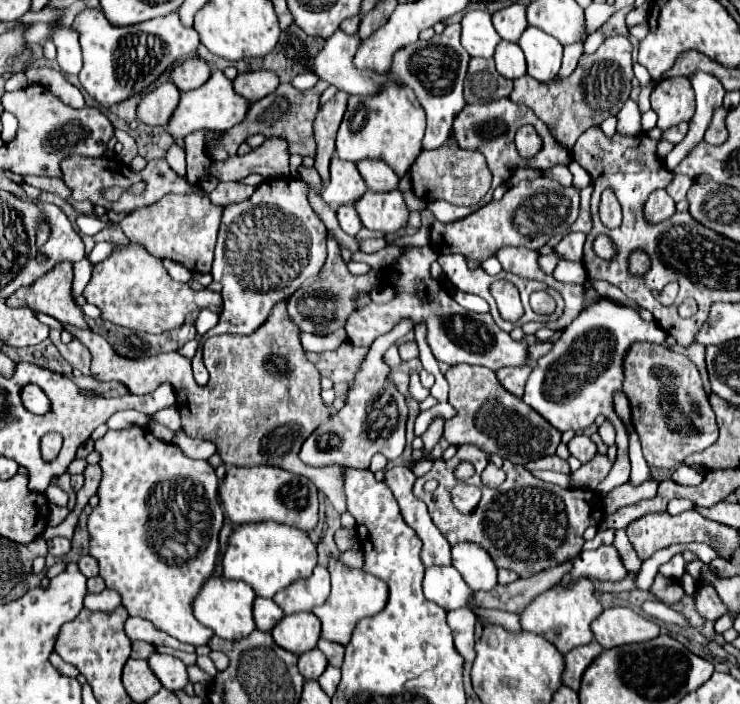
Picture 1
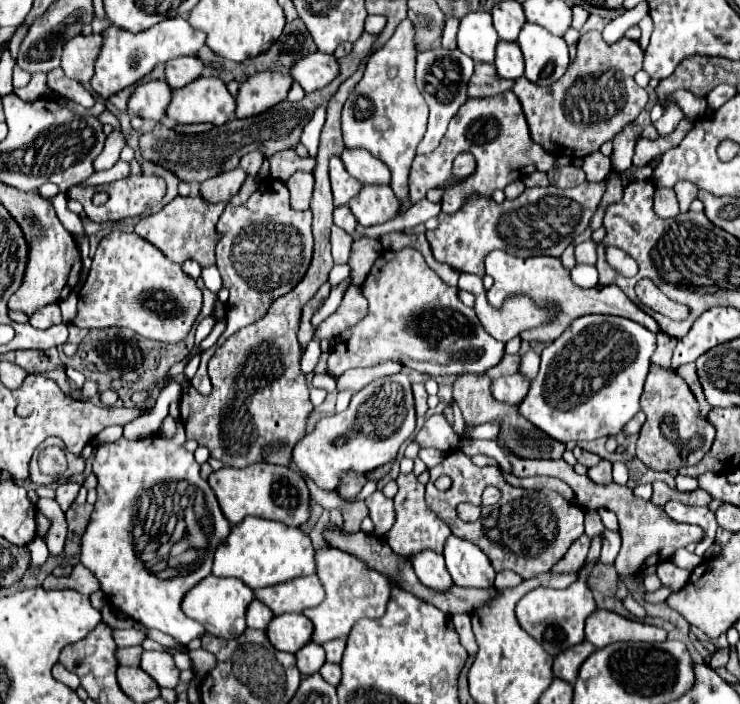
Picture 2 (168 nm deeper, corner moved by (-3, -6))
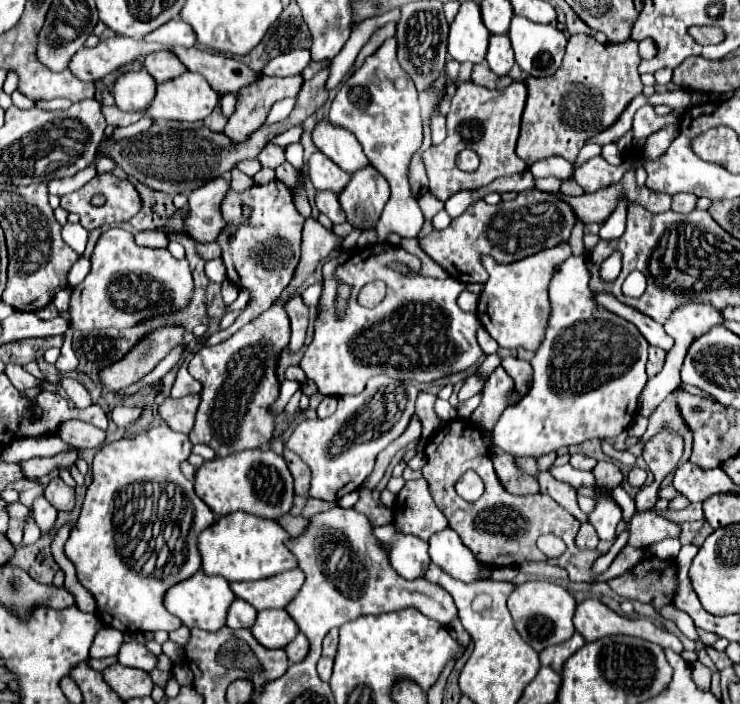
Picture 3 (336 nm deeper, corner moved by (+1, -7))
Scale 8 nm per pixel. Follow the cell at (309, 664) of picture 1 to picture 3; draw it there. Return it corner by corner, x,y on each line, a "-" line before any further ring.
298,632
296,638
286,646
286,654
288,654
290,664
296,664
296,662
304,660
304,656
308,654
308,640
302,632

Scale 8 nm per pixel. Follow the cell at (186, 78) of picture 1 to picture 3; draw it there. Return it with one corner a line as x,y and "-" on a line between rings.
152,52
144,58
142,66
156,82
168,82
186,70
186,66
180,64
172,52

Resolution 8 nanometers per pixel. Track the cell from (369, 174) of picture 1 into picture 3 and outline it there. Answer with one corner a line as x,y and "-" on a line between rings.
322,120
314,126
312,142
320,152
324,152
346,172
354,172
356,168
370,164
360,150
360,142
356,142
356,136
340,126
334,126
328,120

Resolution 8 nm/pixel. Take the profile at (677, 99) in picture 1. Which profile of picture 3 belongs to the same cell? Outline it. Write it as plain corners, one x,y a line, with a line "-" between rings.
642,106
636,114
634,114
634,126
632,126
632,132
634,132
634,138
640,140
640,138
648,138
650,134
662,130
664,126
668,124
676,124
678,122
678,112
672,112
668,116
658,116
654,112
654,106

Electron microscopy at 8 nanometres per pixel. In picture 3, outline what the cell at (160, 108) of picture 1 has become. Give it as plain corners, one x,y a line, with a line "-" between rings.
124,70
112,86
114,102
120,110
146,110
156,94
156,82
146,70

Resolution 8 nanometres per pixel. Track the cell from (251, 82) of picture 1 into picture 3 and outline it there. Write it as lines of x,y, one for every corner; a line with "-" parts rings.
300,74
288,78
260,76
260,82
256,82
252,90
244,90
244,94
240,94
240,102
228,120
224,134
232,142
246,142
248,136
264,124
272,104
282,98
294,98
300,92
302,82

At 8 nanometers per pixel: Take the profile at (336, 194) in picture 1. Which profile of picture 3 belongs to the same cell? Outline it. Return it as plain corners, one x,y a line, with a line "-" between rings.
314,152
310,156
308,176
318,190
332,190
336,194
340,190
344,190
344,186
348,184
348,178
350,178
350,174
346,170
336,166
328,156
324,156
320,152

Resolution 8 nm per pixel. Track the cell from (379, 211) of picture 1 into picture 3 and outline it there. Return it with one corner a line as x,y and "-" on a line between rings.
364,166
352,172
352,178
338,194
338,200
354,228
374,228
388,196
390,186
386,178
374,166

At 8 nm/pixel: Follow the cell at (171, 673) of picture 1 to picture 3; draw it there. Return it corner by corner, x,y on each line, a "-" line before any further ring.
124,642
116,654
118,662
128,668
140,668
150,672
156,666
156,656
146,650
144,644
138,642

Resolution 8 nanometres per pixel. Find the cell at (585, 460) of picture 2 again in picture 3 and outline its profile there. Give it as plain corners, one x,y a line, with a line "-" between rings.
574,454
574,456
570,458
570,464
572,464
574,468
578,468
578,470
592,470
592,468
596,466
596,460
590,458
590,456
584,456
584,454

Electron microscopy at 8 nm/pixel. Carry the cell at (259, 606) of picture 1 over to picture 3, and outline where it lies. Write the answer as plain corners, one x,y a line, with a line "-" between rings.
234,600
228,608
228,616
226,616
226,626
228,628
250,628
252,622
256,620
256,610
252,610
252,606
248,606
248,602
244,600

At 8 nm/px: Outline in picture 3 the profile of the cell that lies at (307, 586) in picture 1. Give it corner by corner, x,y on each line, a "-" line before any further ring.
292,568
262,580
232,582
230,590
236,594
236,598
246,600
260,612
266,608
286,608
286,604
296,596
296,590
300,590
302,584
304,584
302,570

